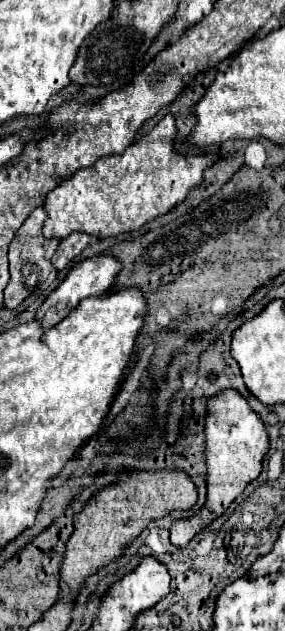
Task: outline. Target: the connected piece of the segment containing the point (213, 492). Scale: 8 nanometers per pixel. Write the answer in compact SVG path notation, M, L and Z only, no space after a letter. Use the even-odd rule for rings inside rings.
M225 390L209 400L209 414L205 422L207 436L207 502L197 516L189 520L177 520L171 526L171 544L183 550L203 528L219 518L229 504L243 494L245 486L259 478L263 470L263 456L269 450L269 436L263 420L249 408L247 400L235 392Z

